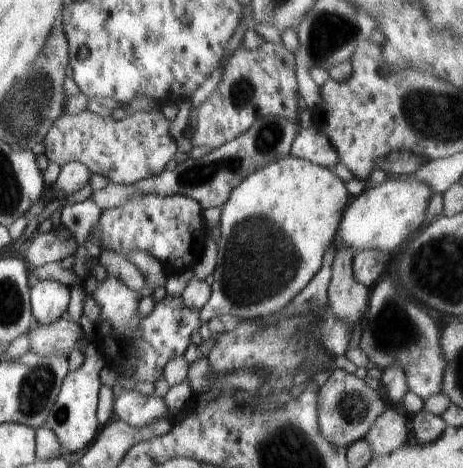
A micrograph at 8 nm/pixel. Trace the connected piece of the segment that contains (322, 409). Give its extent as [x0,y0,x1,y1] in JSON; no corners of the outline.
[318,368,390,448]

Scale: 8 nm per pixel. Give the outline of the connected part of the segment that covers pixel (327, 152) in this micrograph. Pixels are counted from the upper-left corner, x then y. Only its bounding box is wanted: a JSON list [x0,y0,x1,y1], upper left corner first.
[290,125,339,169]

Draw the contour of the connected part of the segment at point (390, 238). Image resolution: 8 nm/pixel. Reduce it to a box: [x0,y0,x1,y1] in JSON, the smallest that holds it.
[330,177,432,256]

